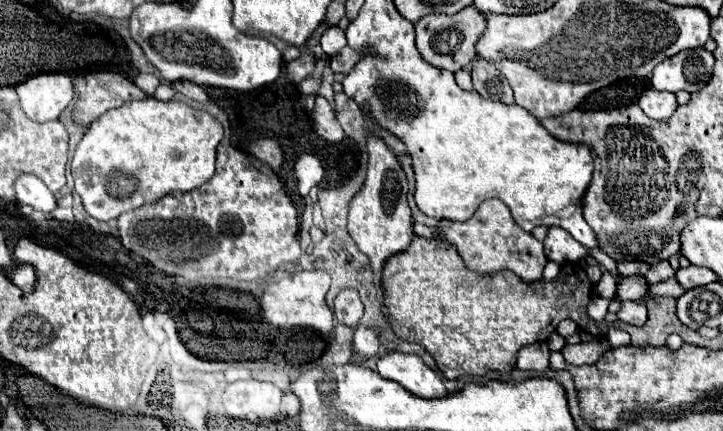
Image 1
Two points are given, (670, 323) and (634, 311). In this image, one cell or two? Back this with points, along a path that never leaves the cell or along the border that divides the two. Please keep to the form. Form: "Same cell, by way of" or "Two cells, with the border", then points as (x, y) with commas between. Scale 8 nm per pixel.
Two cells, with the border (618, 321), (624, 322), (625, 324), (631, 324), (632, 326), (643, 326), (643, 324), (647, 322), (647, 318), (649, 315), (647, 305), (649, 299)

